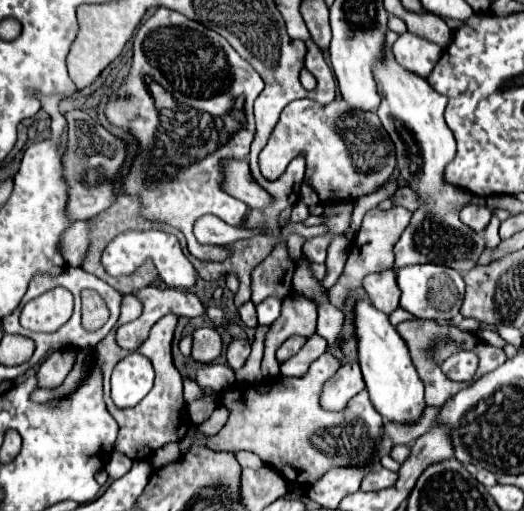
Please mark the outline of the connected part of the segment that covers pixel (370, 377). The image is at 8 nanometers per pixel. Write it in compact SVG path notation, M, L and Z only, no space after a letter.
M369 300L357 302L355 328L359 336L359 364L375 410L383 416L385 422L399 422L403 426L419 422L423 410L427 408L423 400L423 382L411 362L407 344L391 326L389 316L379 312Z

